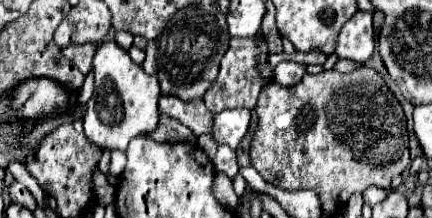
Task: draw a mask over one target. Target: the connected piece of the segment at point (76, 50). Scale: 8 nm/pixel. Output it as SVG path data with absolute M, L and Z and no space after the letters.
M83 43L83 45L69 45L67 49L63 49L65 59L71 61L71 65L79 71L83 71L85 75L91 71L91 59L95 53L97 45L93 43Z

